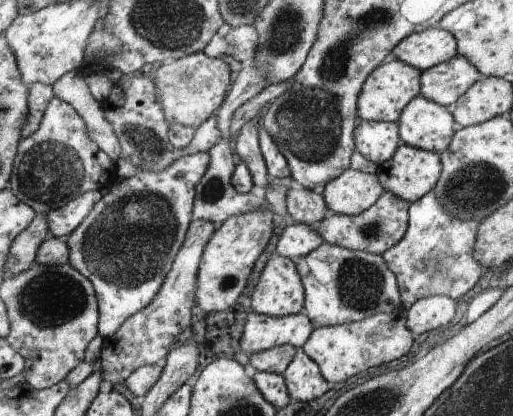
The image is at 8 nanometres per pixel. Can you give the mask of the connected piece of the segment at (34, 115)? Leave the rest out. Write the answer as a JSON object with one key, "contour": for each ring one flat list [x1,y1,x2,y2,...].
{"contour":[[43,82,32,83,29,88,27,98,28,114,26,114,26,122,22,126,22,138,20,138,20,141,38,130,50,101,55,97,52,86]]}

